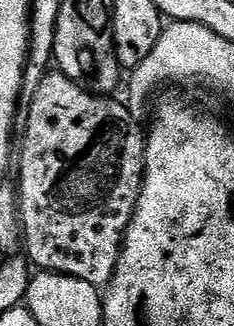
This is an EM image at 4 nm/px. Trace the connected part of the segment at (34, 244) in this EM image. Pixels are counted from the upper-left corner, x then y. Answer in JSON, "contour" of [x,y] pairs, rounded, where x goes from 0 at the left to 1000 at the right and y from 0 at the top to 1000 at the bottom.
{"contour":[[[252,215],[209,218],[179,239],[179,264],[162,264],[162,288],[145,288],[145,313],[128,313],[120,340],[120,387],[98,396],[103,457],[81,457],[77,503],[85,491],[85,552],[77,549],[77,586],[85,595],[85,675],[103,684],[98,770],[115,794],[158,825],[197,834],[256,834],[274,847],[312,847],[350,865],[385,865],[415,877],[453,877],[479,862],[487,828],[504,816],[513,758],[530,748],[530,721],[564,678],[564,660],[581,641],[581,623],[607,583],[615,555],[615,433],[620,396],[598,396],[585,359],[543,316],[509,319],[462,294],[419,294],[406,282],[380,282],[350,261],[316,255],[295,233]]]}

